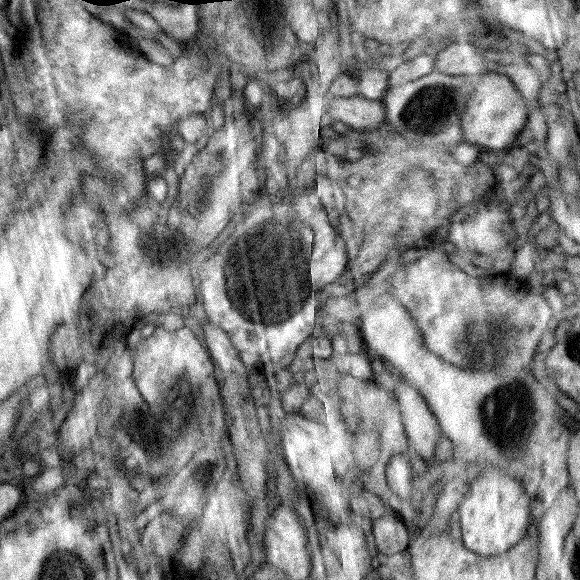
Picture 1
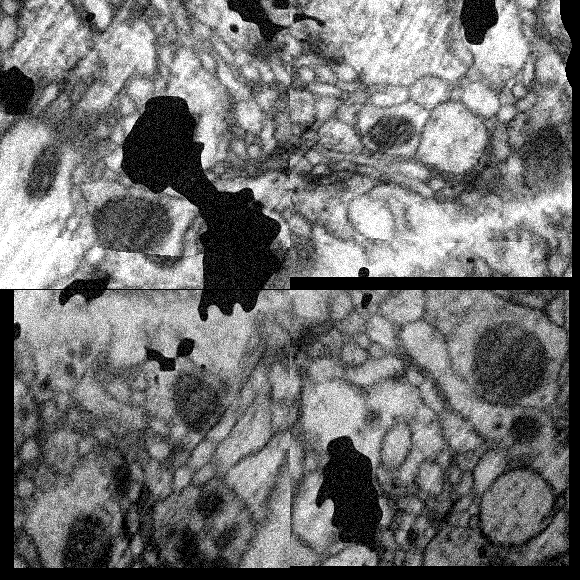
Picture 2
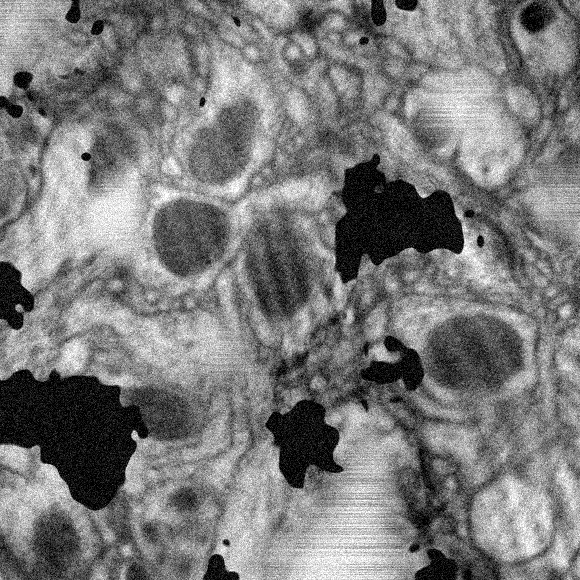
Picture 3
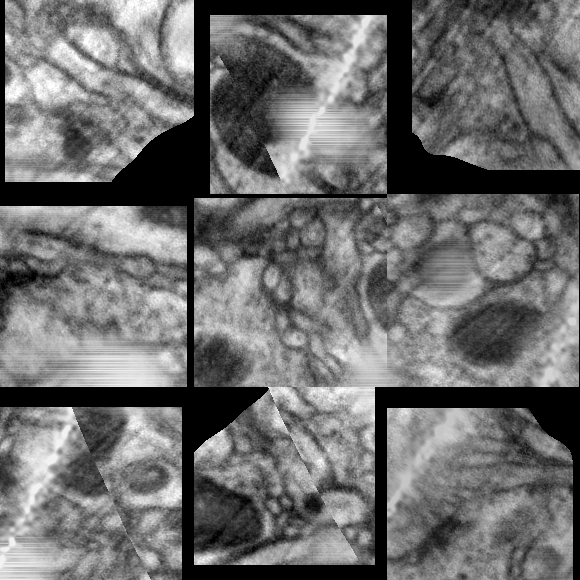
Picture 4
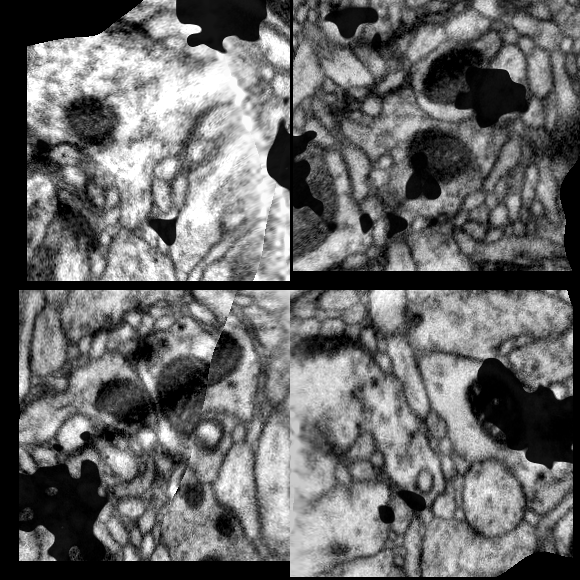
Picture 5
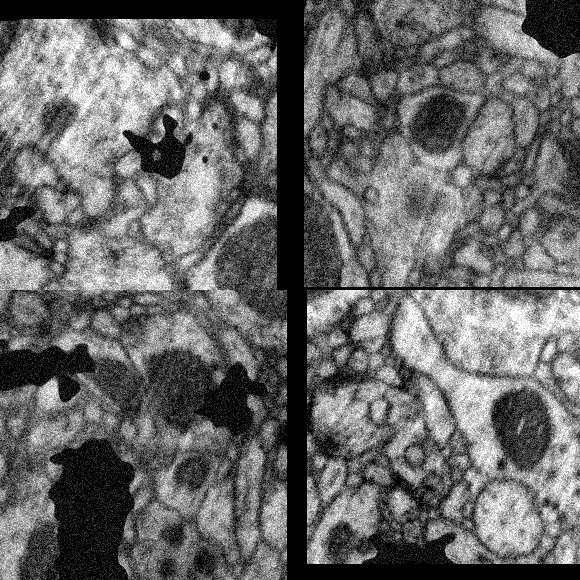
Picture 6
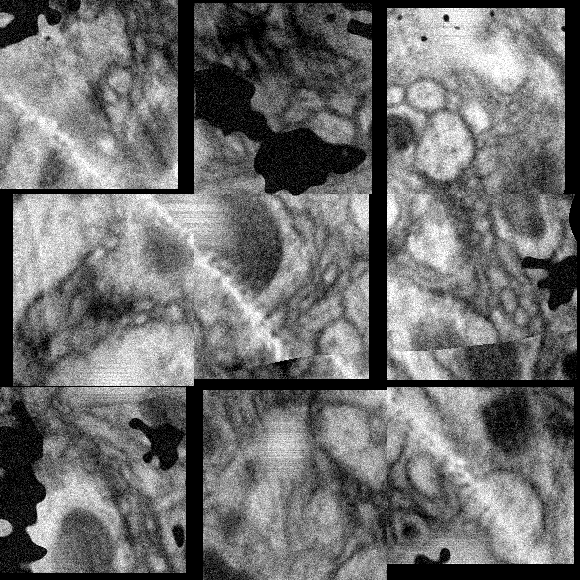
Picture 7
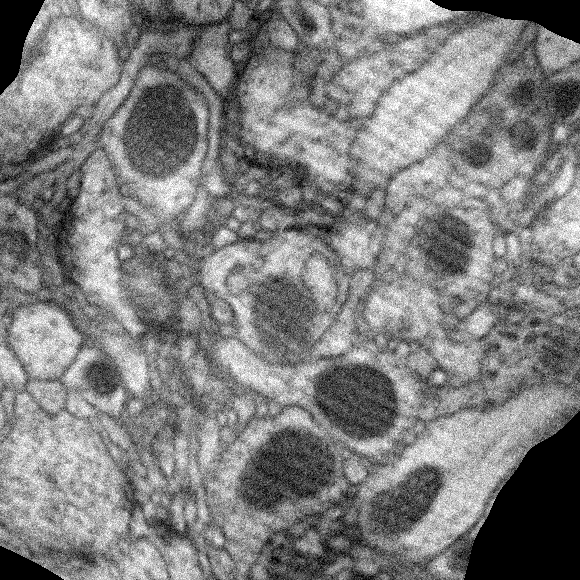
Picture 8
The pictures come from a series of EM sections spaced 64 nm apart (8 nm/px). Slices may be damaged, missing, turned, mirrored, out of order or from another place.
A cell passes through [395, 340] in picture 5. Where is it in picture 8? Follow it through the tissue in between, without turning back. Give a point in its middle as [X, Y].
[209, 53]

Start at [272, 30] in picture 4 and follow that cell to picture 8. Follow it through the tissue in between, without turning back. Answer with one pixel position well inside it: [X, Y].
[278, 315]

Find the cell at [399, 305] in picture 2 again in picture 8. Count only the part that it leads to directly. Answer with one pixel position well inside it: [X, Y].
[196, 213]

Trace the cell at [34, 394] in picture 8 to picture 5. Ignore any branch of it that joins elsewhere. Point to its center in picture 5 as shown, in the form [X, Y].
[467, 27]

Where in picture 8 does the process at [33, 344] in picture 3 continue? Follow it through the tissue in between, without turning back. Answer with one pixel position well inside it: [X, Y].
[544, 346]

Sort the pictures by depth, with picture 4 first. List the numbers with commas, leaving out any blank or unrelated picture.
4, 5, 6, 1, 7, 2, 3, 8

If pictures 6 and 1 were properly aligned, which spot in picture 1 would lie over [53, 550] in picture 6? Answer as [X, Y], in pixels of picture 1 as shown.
[64, 575]

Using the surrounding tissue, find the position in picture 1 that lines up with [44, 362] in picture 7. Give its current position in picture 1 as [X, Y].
[76, 386]

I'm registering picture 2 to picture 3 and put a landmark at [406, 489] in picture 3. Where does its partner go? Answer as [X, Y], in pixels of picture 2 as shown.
[431, 488]

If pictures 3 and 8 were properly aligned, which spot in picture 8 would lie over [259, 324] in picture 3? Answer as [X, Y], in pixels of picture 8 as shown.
[327, 285]

